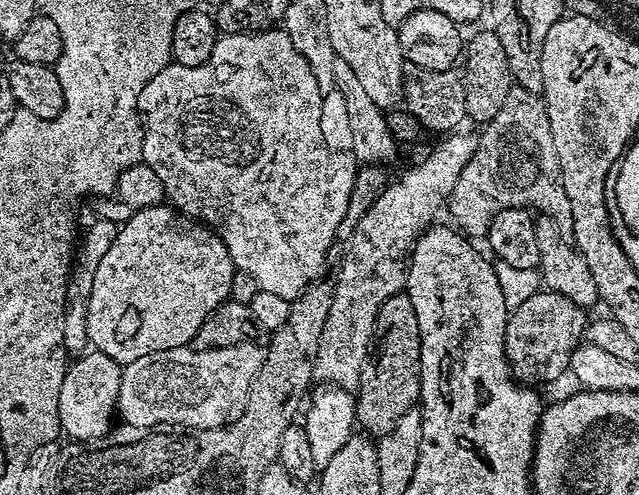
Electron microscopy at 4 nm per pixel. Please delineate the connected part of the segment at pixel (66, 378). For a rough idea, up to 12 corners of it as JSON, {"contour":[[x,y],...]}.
{"contour":[[96,351],[68,362],[57,395],[62,434],[109,432],[122,366]]}

